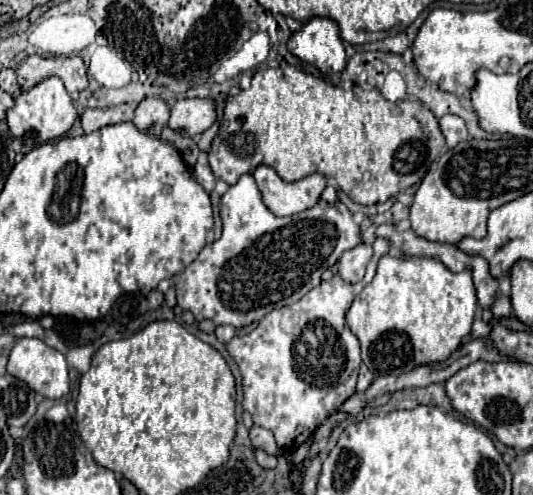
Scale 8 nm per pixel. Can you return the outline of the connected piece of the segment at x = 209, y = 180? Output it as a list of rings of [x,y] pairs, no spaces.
[[[196,164],[196,166],[192,168],[192,176],[196,178],[196,182],[198,182],[206,192],[212,192],[212,190],[214,190],[216,178],[214,178],[214,174],[212,174],[212,170],[210,170],[208,164]]]

